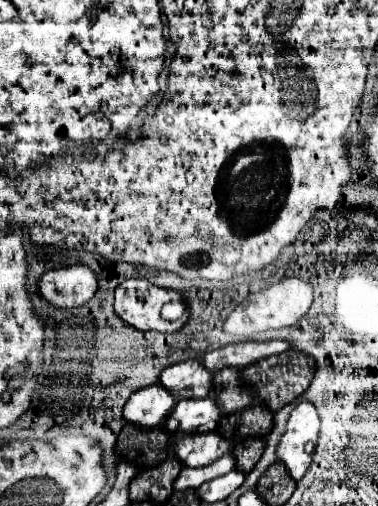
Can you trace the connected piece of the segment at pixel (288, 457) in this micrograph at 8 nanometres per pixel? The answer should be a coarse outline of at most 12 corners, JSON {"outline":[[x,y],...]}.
{"outline":[[300,402],[276,456],[294,480],[312,462],[320,420]]}

